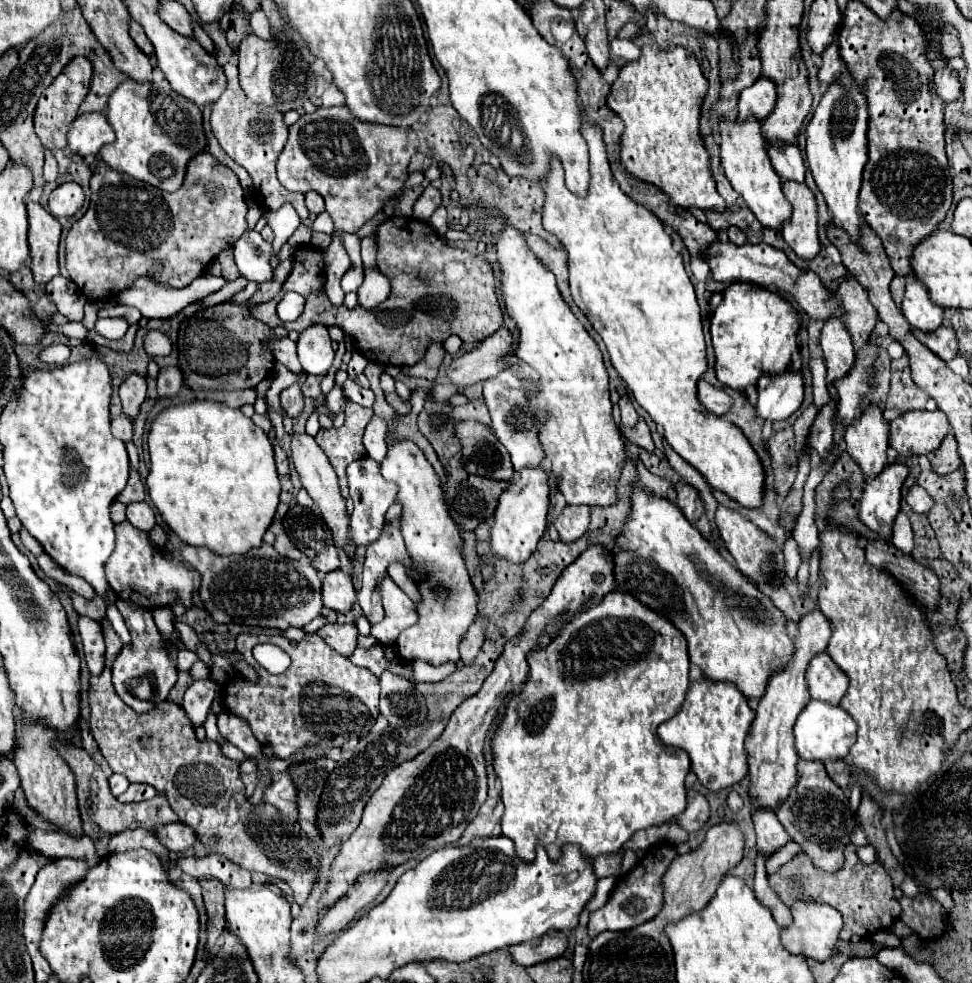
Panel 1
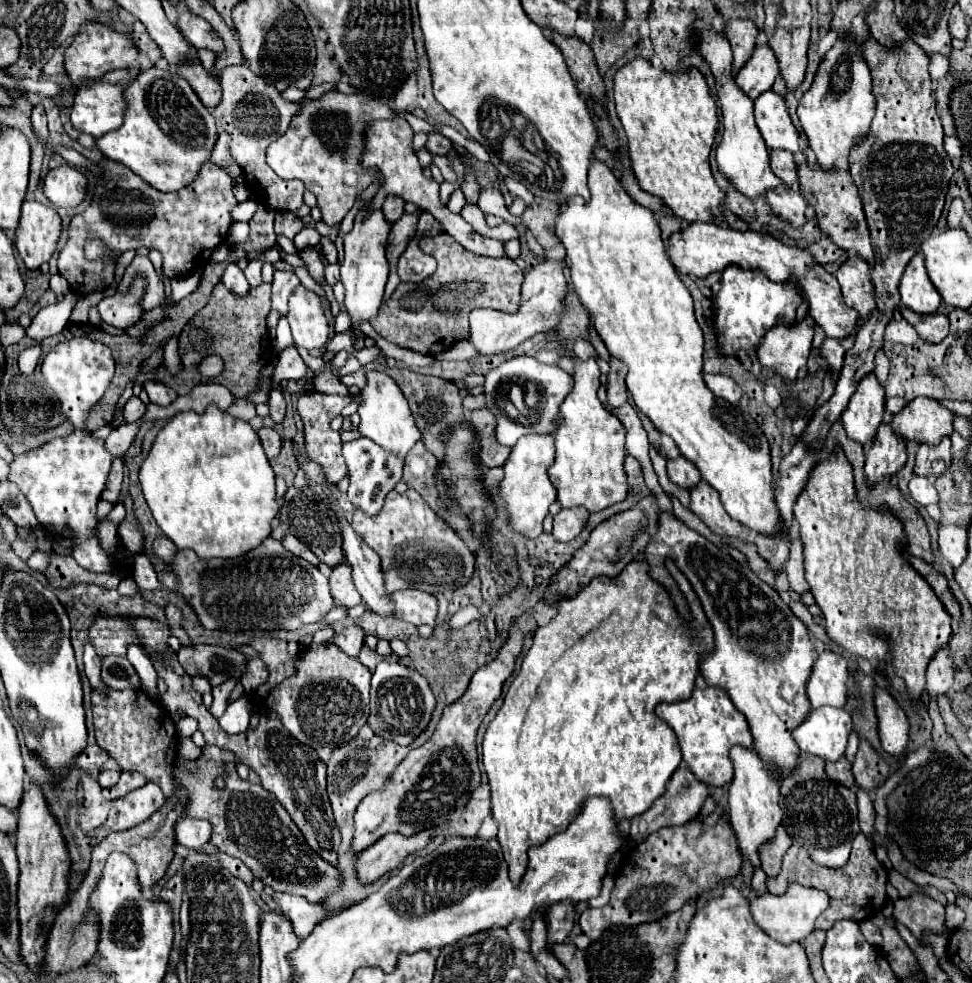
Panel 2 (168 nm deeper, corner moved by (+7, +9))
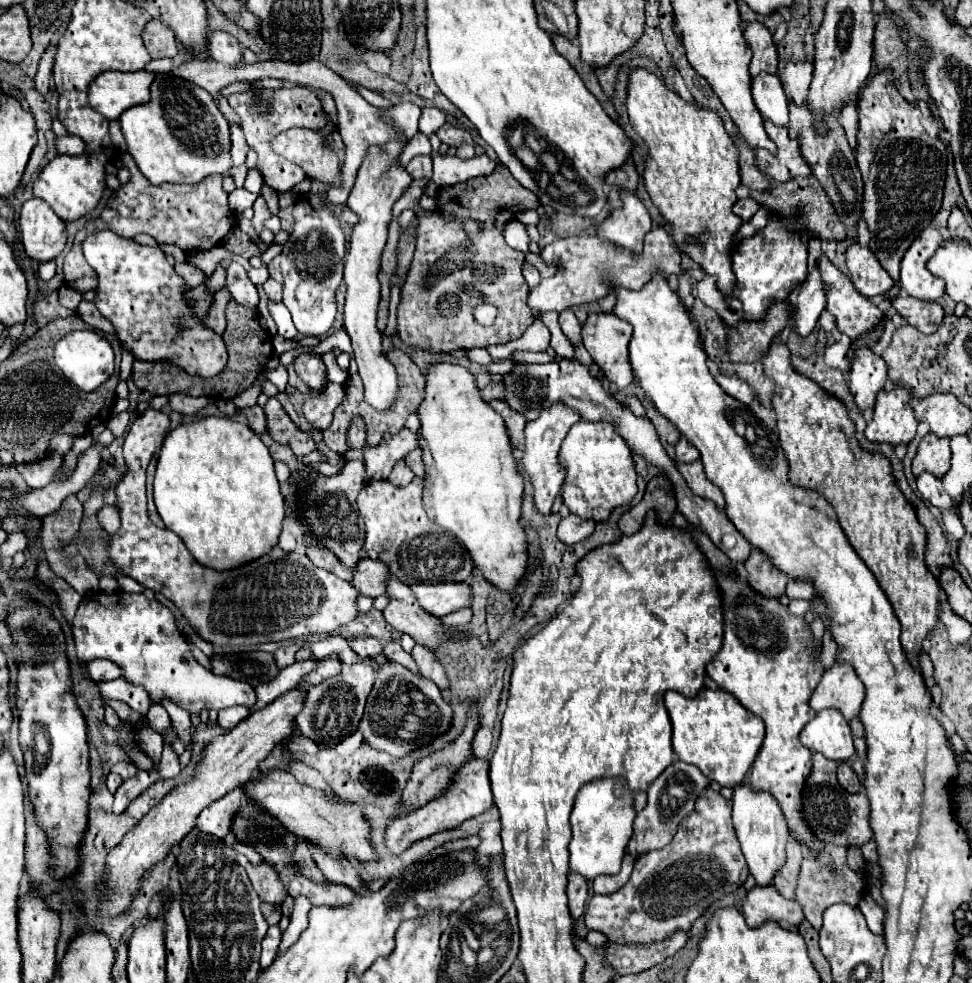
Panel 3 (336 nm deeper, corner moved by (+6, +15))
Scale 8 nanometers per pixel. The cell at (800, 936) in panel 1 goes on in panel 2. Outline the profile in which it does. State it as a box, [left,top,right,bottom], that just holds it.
[751,884,829,944]

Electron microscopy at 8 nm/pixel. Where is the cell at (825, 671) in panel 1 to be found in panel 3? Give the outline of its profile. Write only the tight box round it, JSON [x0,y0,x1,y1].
[810,662,864,720]

